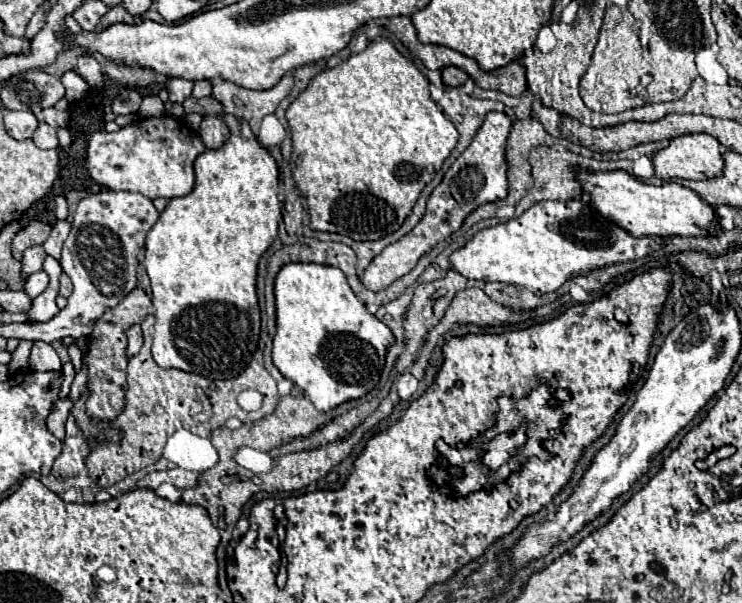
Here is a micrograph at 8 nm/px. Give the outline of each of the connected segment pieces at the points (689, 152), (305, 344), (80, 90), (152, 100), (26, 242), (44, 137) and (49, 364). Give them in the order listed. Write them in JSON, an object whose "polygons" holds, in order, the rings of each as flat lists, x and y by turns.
{"polygons":[[[689,133,689,135,679,135,669,141,667,147,659,149,653,155,653,165,655,165,655,175,663,181,673,181,673,179,709,179,721,173,723,169,723,157,721,157,721,145,715,137,707,133]],[[287,263,275,277,275,299,277,331,271,353,273,363,283,373,283,377,297,383,297,387,319,411,329,411,349,399,359,399,369,393,373,389,373,371,377,385,385,365,387,347,393,341,393,333,355,297,341,269,319,263]],[[67,71,67,73,63,73,61,83,63,83,63,87,67,89,65,99,67,99,69,103,79,101,79,99,85,95,87,87,89,87,89,85,83,81,83,77,81,77,77,71]],[[147,95,147,97,143,97,139,115,145,115,145,117,161,117,161,115,165,115,165,105,163,105,163,101,157,95]],[[31,221,27,227,23,227,23,229,15,235,13,245,11,245,11,249,13,249,13,259,21,261,21,255,23,255,25,249,29,249,29,247,33,247,33,245,43,245,45,239,49,237,49,231,51,231,51,227,49,227,47,223,41,223,41,221]],[[39,123,37,131,33,133,33,141,39,149,57,149,59,147,57,131,53,127,49,127,47,123]],[[37,341,31,349,29,365,35,371,53,371,53,369,61,369,61,359,49,343]]]}

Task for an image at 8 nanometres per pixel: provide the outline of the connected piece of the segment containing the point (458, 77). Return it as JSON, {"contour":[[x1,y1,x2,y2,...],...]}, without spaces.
{"contour":[[445,67,443,69,443,83,451,85,451,87,459,87,469,79,469,75,465,71,461,71,459,67]]}

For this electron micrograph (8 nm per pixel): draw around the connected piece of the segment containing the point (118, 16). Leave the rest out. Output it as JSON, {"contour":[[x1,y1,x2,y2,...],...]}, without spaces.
{"contour":[[115,5,115,7,109,9,107,15,101,17,99,27,107,27,107,25,113,25,113,23,135,23,135,17,129,15,129,11,125,11,125,7]]}

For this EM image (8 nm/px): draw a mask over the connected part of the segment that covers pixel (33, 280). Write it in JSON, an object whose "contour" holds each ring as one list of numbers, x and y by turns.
{"contour":[[37,271,37,273,29,275,29,279,25,281,25,293,27,293,31,299,35,299,39,293,43,293,43,291,47,289,47,285,49,285,47,273,45,273,45,271]]}

